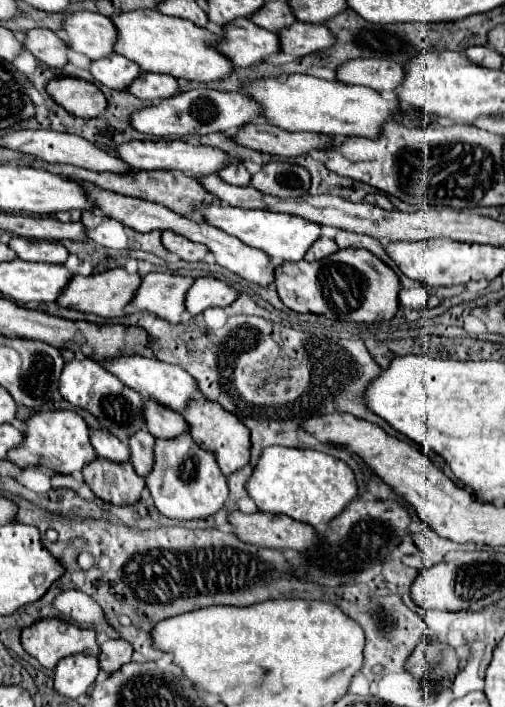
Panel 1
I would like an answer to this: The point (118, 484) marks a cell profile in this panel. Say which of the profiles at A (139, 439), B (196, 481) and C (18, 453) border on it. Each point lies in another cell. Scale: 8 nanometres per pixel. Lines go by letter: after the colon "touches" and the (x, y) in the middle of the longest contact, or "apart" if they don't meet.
A: touches (134, 470)
B: touches (144, 483)
C: touches (88, 462)

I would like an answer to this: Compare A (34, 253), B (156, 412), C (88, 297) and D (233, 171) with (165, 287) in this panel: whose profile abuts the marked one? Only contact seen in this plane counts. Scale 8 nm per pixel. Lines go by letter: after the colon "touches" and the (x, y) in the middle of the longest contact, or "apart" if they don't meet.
A: apart
B: apart
C: touches (136, 290)
D: apart

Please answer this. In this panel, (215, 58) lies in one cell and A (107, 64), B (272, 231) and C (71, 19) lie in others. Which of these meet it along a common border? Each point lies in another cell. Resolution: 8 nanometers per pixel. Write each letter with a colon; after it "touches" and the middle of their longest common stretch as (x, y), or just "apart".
A: touches (129, 59)
B: apart
C: touches (116, 33)

